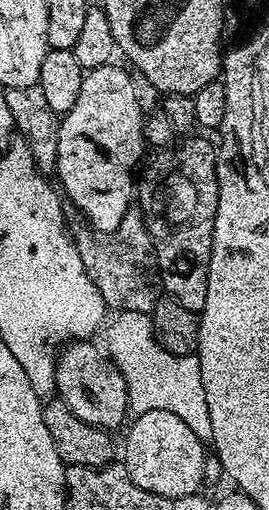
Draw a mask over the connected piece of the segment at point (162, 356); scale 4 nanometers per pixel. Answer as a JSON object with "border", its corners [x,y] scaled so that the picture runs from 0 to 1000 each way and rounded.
{"border":[[[428,612],[394,637],[394,651],[390,690],[461,737],[476,761],[476,802],[502,816],[554,804],[628,804],[628,812],[658,812],[658,820],[673,820],[673,827],[688,827],[688,835],[703,835],[740,863],[781,867],[792,859],[792,827],[777,827],[777,788],[762,788],[736,696],[628,694],[628,686],[584,671],[561,622],[543,612]]]}

